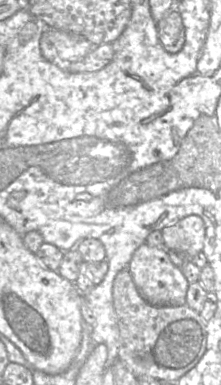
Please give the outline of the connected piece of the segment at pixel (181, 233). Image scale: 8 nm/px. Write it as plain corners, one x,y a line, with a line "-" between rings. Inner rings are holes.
186,216
161,230
163,247
192,257
202,252
205,240
205,224
201,217

